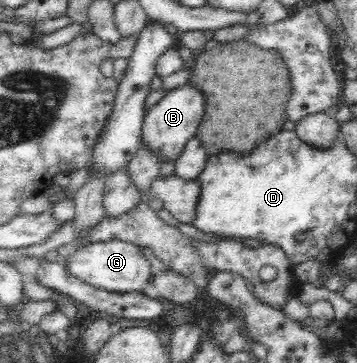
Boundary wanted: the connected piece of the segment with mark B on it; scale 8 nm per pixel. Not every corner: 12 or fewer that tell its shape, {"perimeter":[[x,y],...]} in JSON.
{"perimeter":[[192,80],[145,114],[141,137],[160,163],[197,133],[206,96]]}

